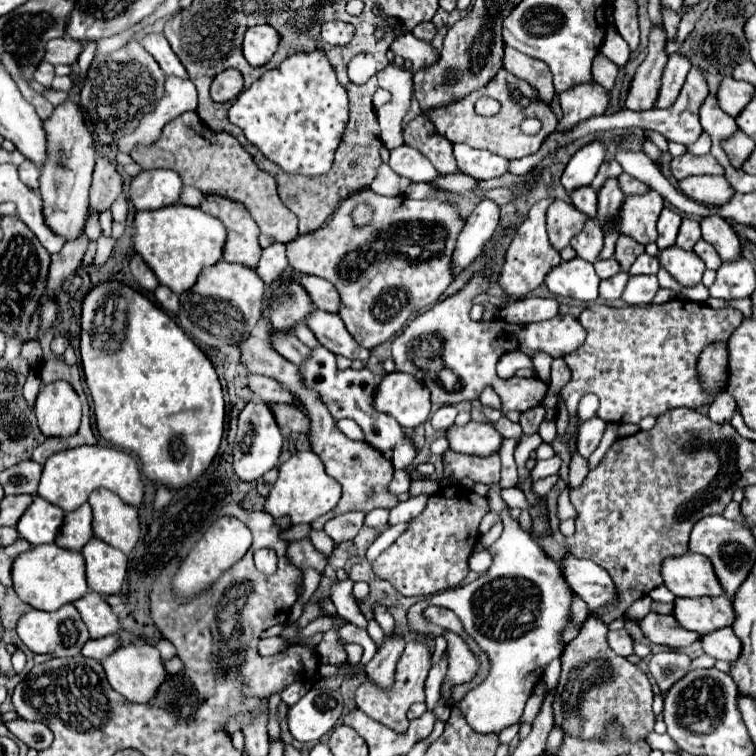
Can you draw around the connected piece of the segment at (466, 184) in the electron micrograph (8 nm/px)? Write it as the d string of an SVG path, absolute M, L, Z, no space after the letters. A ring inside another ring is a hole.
M457 173L457 175L445 175L445 177L439 177L433 181L437 187L443 187L443 189L477 189L477 181L475 179L469 179L467 175L463 173Z

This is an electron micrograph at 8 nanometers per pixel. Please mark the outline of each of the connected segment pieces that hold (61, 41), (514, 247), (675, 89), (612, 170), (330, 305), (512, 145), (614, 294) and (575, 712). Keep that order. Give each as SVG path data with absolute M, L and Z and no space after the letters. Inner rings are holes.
M57 37L51 39L45 45L45 61L49 61L51 65L73 65L77 61L77 55L81 53L81 43L77 43L75 39L69 37Z
M543 199L537 205L533 205L527 219L517 227L517 231L513 235L513 241L505 253L501 273L497 277L497 285L505 293L505 303L501 305L501 309L517 303L519 299L525 299L531 291L535 291L539 285L543 285L545 275L561 263L561 255L549 245L547 231L545 231L545 211L551 203L553 203L553 199Z
M675 53L669 57L669 63L663 73L663 85L661 85L659 99L657 99L655 107L671 107L675 103L689 69L691 69L691 63L685 57L675 55Z
M605 161L603 165L601 165L601 169L599 169L599 173L595 175L595 179L593 179L593 189L595 191L601 191L601 183L605 183L605 179L607 177L615 177L617 173L621 173L623 169L619 167L619 163L615 163L615 161Z
M305 275L305 281L301 281L301 285L307 289L307 293L311 295L311 299L315 301L315 305L321 311L337 313L337 307L341 307L341 295L337 295L333 283L325 281L321 277Z
M501 69L497 73L497 77L487 87L471 93L469 97L453 103L449 107L435 109L433 115L429 115L429 117L435 123L437 131L443 137L447 137L451 143L465 143L465 145L475 147L475 149L487 149L491 153L497 153L497 155L509 159L509 161L511 159L521 159L525 155L533 155L533 153L539 151L539 147L545 141L545 137L549 137L557 129L557 119L555 119L551 107L545 105L545 103L531 103L529 107L521 107L515 101L515 93L519 93L523 97L529 97L529 99L533 99L533 95L535 95L535 91L525 81L521 81L521 79L517 81L513 75L509 75L505 69ZM479 97L493 97L493 99L497 99L501 103L501 111L497 115L493 115L493 117L481 117L481 115L477 115L475 109L473 109L473 105L475 105L475 101ZM527 117L537 117L543 123L541 131L537 135L533 135L533 137L521 133L521 121L527 119Z
M623 271L617 273L611 279L601 281L601 285L599 285L599 297L603 301L619 301L621 295L623 295L623 291L625 291L625 283L627 281L629 281L629 275L623 273Z
M589 615L579 635L561 653L561 679L553 699L553 721L563 729L565 735L581 735L583 739L603 737L605 727L617 721L623 727L623 739L629 739L629 743L637 743L647 739L655 724L655 714L651 709L654 699L651 681L637 665L629 663L625 657L619 657L609 649L609 643L605 639L607 631L607 625L599 617Z

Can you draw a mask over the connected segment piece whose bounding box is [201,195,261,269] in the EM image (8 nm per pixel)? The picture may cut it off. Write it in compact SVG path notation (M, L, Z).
M203 195L201 211L219 219L227 229L223 259L255 269L261 257L261 247L257 241L257 223L253 223L249 211L245 211L241 203L225 199L223 195Z

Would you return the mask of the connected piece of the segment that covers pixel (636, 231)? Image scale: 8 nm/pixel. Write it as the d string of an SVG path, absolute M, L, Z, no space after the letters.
M649 191L645 195L631 195L625 197L623 209L621 209L621 223L619 233L625 233L633 237L635 241L647 245L657 239L655 223L663 211L663 199L657 195L657 191Z

